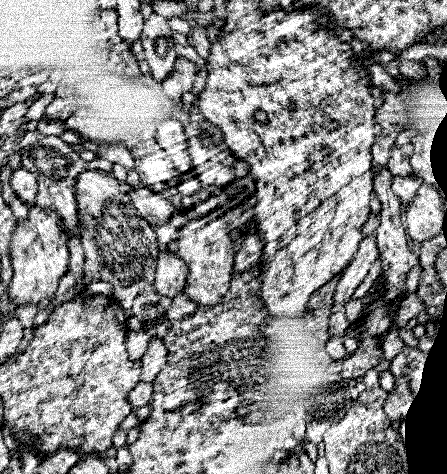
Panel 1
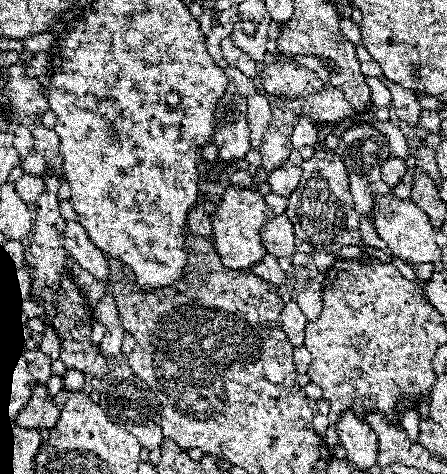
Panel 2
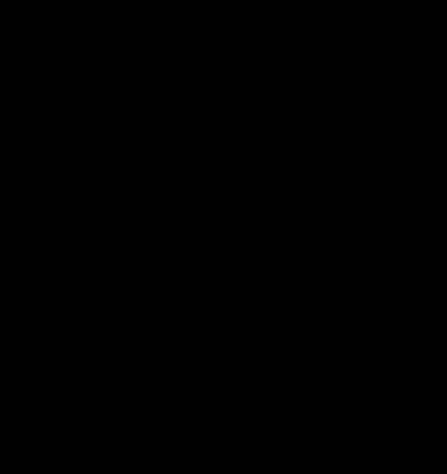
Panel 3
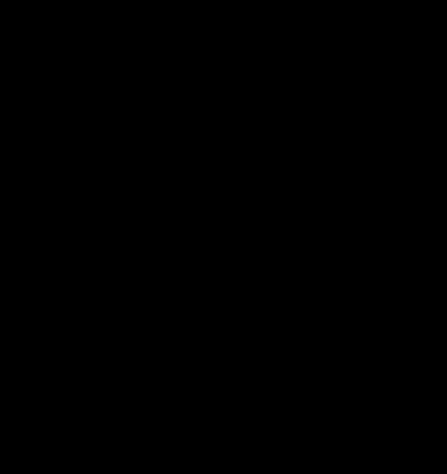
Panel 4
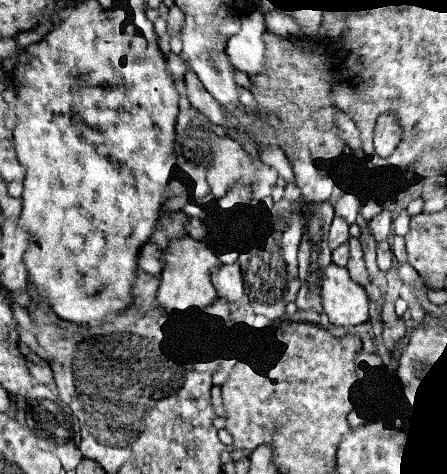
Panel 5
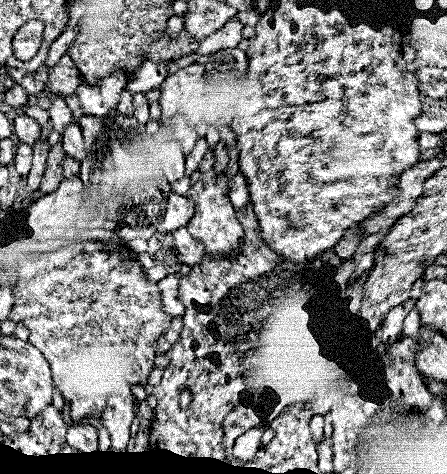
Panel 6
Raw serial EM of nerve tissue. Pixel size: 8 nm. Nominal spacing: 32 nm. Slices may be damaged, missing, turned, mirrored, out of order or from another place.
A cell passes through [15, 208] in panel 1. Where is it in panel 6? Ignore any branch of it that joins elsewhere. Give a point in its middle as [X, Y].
[70, 167]

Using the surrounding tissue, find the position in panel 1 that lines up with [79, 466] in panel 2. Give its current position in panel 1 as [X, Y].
[370, 459]

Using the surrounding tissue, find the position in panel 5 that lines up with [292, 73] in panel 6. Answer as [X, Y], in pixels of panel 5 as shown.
[130, 125]

